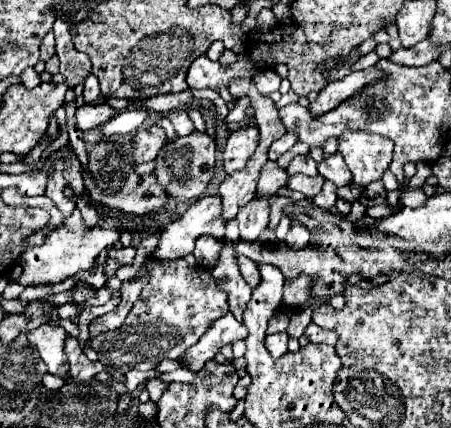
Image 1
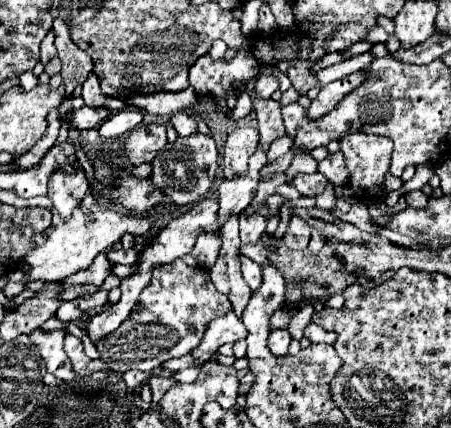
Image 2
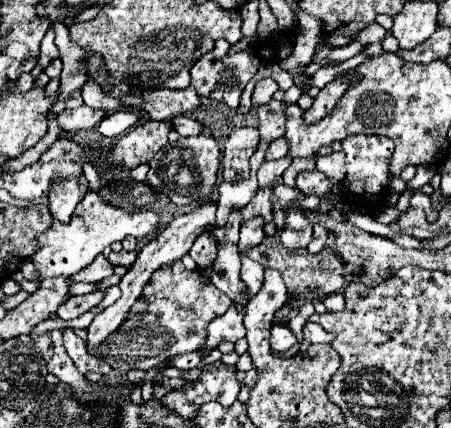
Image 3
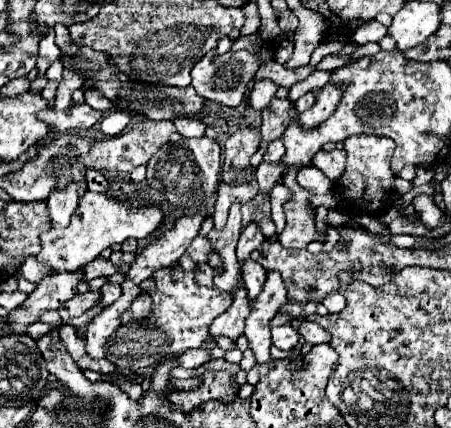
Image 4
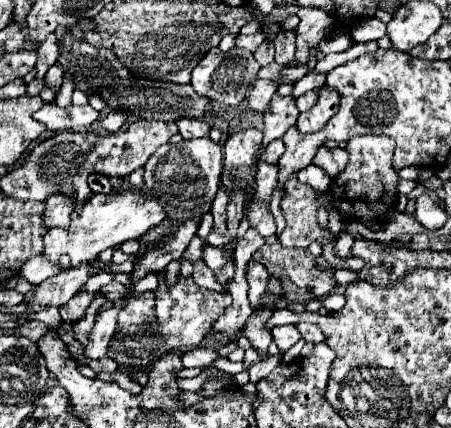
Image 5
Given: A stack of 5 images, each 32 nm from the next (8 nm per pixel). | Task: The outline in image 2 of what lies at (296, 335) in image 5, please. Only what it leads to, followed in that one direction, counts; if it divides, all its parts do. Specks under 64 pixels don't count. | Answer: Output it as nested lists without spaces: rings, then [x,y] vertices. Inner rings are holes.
[[[274,330],[268,336],[268,348],[274,356],[284,356],[288,352],[288,344],[290,344],[292,336],[288,330]]]

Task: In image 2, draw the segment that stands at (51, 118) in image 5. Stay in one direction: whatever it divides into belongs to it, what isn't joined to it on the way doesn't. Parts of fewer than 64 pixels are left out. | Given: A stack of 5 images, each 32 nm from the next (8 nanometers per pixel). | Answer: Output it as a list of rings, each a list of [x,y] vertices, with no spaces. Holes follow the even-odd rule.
[[[82,106],[78,110],[72,112],[72,116],[66,116],[64,122],[68,126],[76,126],[78,130],[90,130],[100,126],[112,112],[108,108],[90,108],[90,106]]]

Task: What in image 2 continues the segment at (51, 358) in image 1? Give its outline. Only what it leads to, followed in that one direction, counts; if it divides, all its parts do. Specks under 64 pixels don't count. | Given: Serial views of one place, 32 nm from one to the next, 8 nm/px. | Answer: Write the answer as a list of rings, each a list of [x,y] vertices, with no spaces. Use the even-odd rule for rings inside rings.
[[[38,328],[30,334],[30,340],[38,346],[48,372],[66,384],[74,384],[78,380],[78,376],[72,374],[70,358],[64,352],[64,336],[66,336],[64,328],[60,328],[60,330],[40,330]]]

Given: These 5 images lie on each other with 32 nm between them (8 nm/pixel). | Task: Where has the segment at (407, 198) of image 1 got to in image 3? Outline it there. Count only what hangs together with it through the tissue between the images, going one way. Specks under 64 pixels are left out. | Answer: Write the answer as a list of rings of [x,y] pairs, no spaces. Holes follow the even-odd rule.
[[[420,190],[414,192],[412,198],[410,198],[410,206],[412,206],[412,208],[420,208],[420,210],[424,210],[424,212],[428,212],[428,208],[432,208],[430,204],[432,204],[430,196],[426,196],[426,194],[420,192]]]

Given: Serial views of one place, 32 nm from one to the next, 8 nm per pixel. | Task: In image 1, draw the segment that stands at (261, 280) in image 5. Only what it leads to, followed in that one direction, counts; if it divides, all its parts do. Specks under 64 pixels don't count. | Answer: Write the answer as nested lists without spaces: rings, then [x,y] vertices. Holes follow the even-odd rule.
[[[236,254],[236,260],[238,260],[238,268],[240,268],[242,278],[244,278],[252,288],[256,288],[256,284],[260,282],[258,264],[256,264],[256,262],[252,262],[252,260],[248,260],[248,258],[246,258],[246,256],[242,256],[242,254]]]

